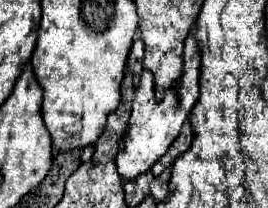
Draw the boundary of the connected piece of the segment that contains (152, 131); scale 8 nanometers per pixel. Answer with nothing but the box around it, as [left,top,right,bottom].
[115,34,199,180]

